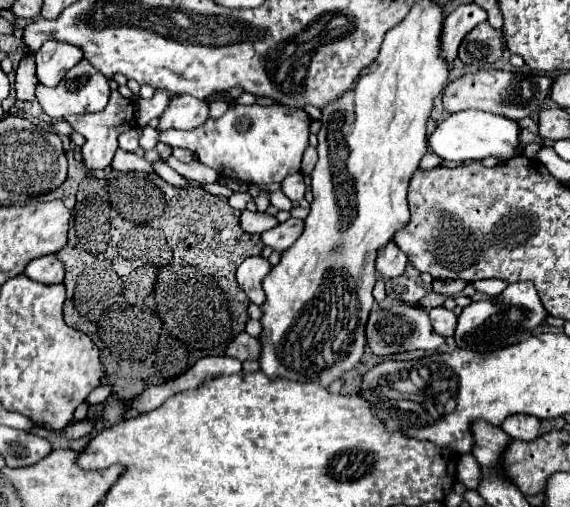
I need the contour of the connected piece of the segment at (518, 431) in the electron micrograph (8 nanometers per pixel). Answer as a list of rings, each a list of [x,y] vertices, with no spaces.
[[[515,415],[515,417],[507,417],[507,421],[503,421],[501,429],[511,437],[511,439],[523,439],[523,441],[533,441],[539,433],[539,419],[537,417],[523,417],[523,415]]]

